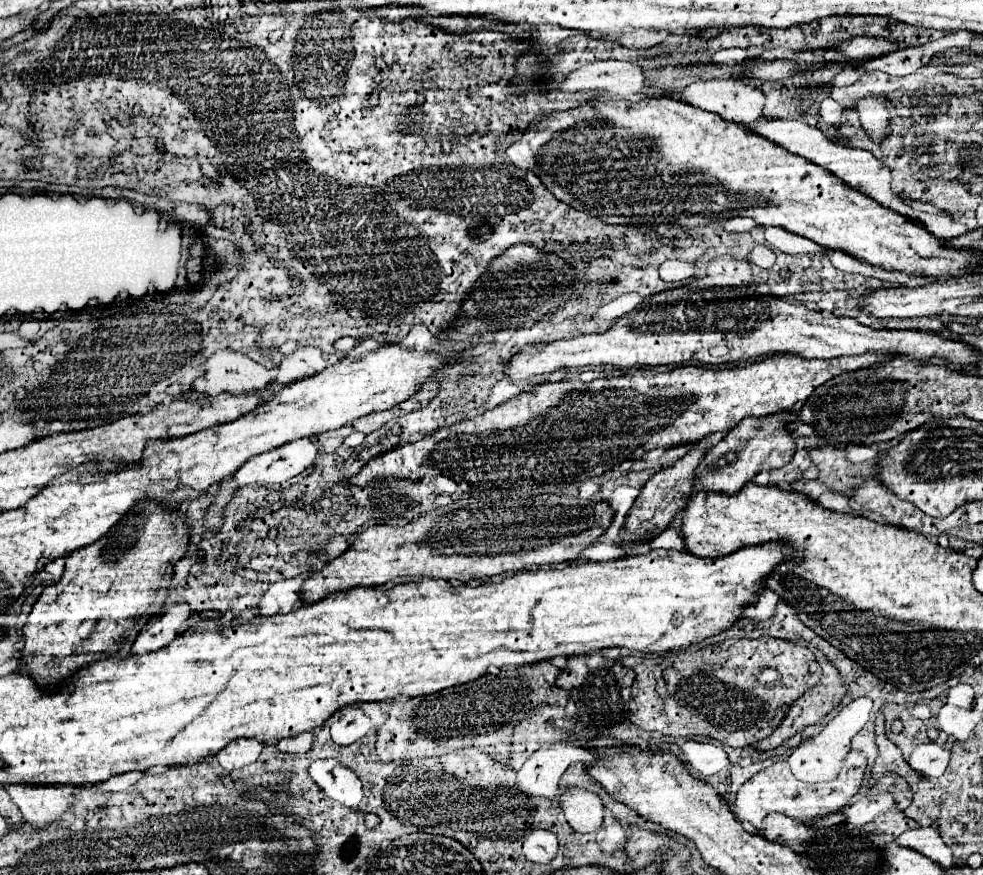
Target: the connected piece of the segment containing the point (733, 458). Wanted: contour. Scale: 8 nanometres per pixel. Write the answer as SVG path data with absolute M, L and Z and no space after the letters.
M787 412L771 414L769 418L745 418L741 426L735 426L727 438L723 438L717 446L713 446L703 462L697 466L699 476L697 482L701 480L701 486L705 490L715 490L715 492L725 492L725 494L737 494L745 482L753 480L753 476L761 470L775 470L791 462L797 444L791 438L791 422L785 420Z

